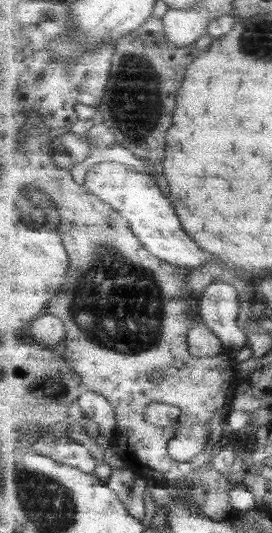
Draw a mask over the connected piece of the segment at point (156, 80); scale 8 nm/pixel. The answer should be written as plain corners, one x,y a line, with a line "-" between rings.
155,16
139,30
119,38
110,87
98,107
105,115
105,123
117,133
119,144
125,145
138,158
151,159
153,165
165,161
167,133
173,127
173,115
179,101
177,93
183,87
186,69
202,52
195,44
177,48
169,42
163,18

